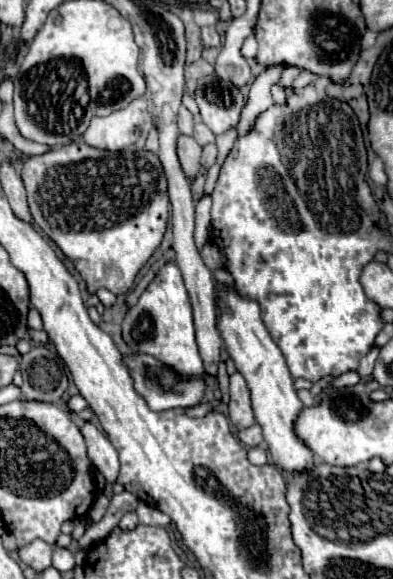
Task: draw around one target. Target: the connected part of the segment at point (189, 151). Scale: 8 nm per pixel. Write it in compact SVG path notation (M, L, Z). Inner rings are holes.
M179 134L177 138L177 154L179 154L179 162L183 172L187 174L189 180L193 180L199 174L199 160L201 160L201 146L195 142L193 136L183 136Z

